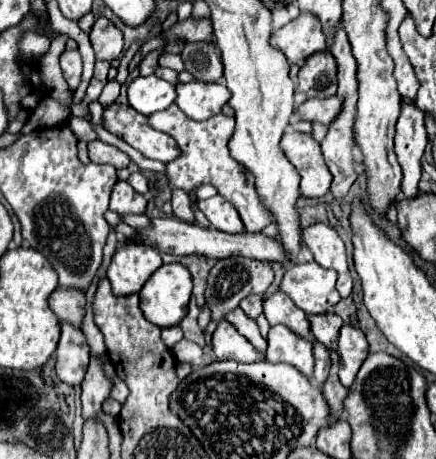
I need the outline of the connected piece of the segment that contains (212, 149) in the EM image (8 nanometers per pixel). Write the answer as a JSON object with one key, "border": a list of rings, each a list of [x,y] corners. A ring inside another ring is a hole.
{"border":[[[173,103],[171,107],[157,111],[155,115],[149,115],[149,125],[157,131],[171,135],[181,149],[177,159],[173,159],[171,163],[165,163],[165,177],[171,191],[183,189],[187,195],[193,195],[193,191],[199,189],[201,185],[213,185],[219,195],[223,195],[239,211],[241,221],[245,223],[245,229],[251,233],[259,233],[273,221],[269,211],[261,205],[257,197],[253,177],[241,165],[237,165],[237,161],[233,161],[229,155],[227,141],[233,135],[233,127],[235,127],[233,117],[219,113],[205,121],[193,121]]]}

